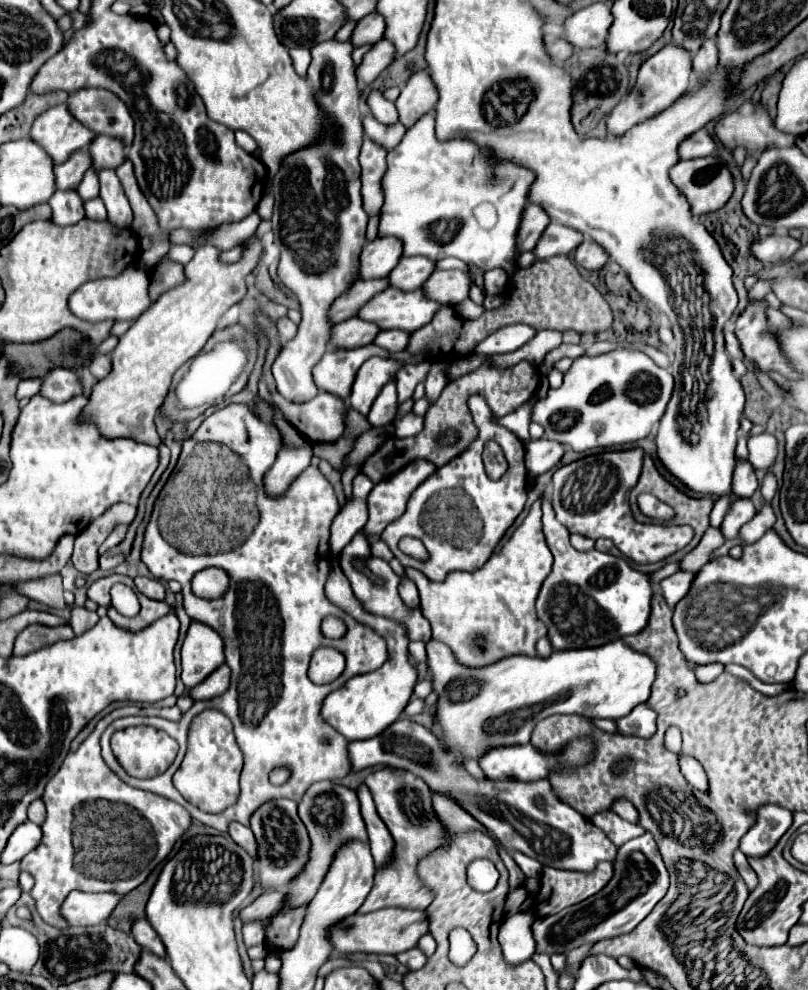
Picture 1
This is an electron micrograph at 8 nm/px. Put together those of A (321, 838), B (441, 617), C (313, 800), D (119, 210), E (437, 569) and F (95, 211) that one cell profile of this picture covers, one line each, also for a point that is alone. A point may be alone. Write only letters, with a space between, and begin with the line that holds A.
A C
B
D
E
F

